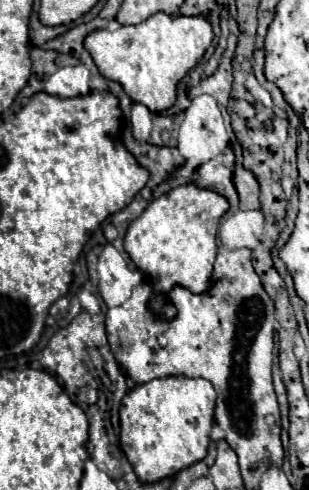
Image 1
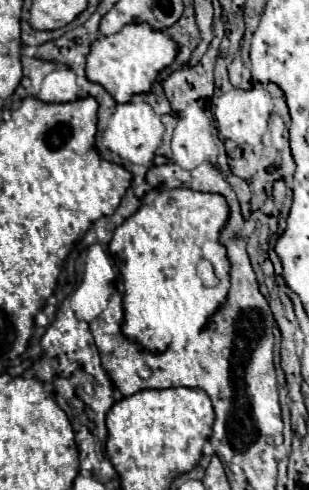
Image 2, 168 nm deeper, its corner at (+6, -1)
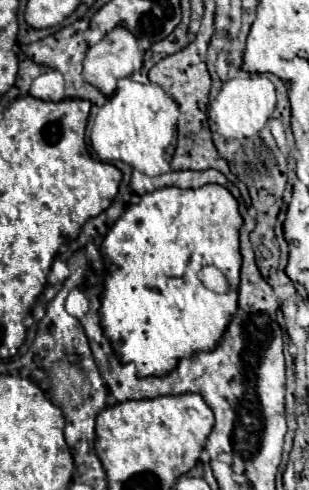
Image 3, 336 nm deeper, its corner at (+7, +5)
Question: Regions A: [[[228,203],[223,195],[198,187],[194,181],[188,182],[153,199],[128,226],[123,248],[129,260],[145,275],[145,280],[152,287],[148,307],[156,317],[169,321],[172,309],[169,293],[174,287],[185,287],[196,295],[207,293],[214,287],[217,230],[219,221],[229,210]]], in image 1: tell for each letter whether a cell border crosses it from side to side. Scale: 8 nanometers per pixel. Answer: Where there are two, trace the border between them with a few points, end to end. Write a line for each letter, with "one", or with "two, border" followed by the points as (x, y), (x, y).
A: one

